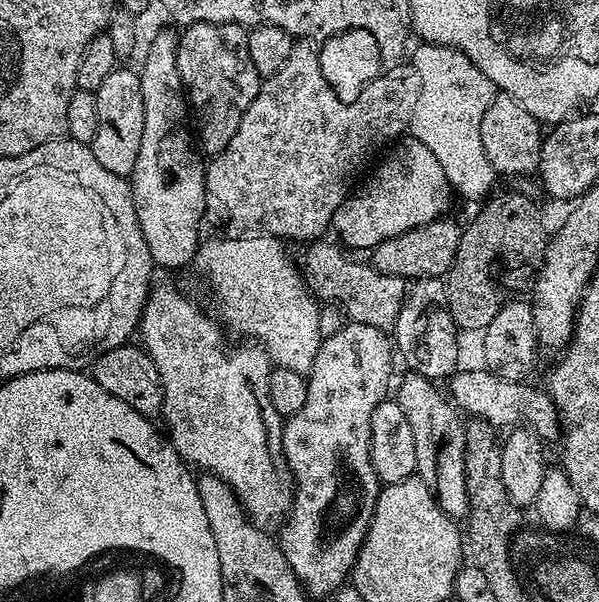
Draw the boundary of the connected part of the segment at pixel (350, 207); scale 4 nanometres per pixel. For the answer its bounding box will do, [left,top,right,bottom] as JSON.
[331,135,455,251]

